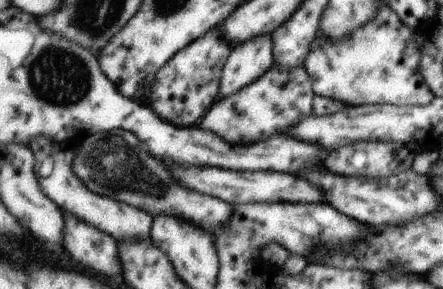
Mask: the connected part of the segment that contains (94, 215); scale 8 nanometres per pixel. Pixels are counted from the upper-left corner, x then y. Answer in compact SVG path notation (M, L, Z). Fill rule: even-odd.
M37 136L29 146L35 154L35 172L39 176L43 192L57 202L65 212L71 212L79 220L99 228L101 232L111 234L117 242L143 240L143 238L151 236L153 218L147 212L143 212L143 209L127 203L121 204L121 202L117 202L117 200L113 200L109 196L99 196L99 194L91 192L85 184L81 184L81 180L75 176L73 166L71 166L73 158L75 158L75 150L57 148L57 142L53 142L51 136ZM51 162L55 164L55 168L51 168L53 166Z

